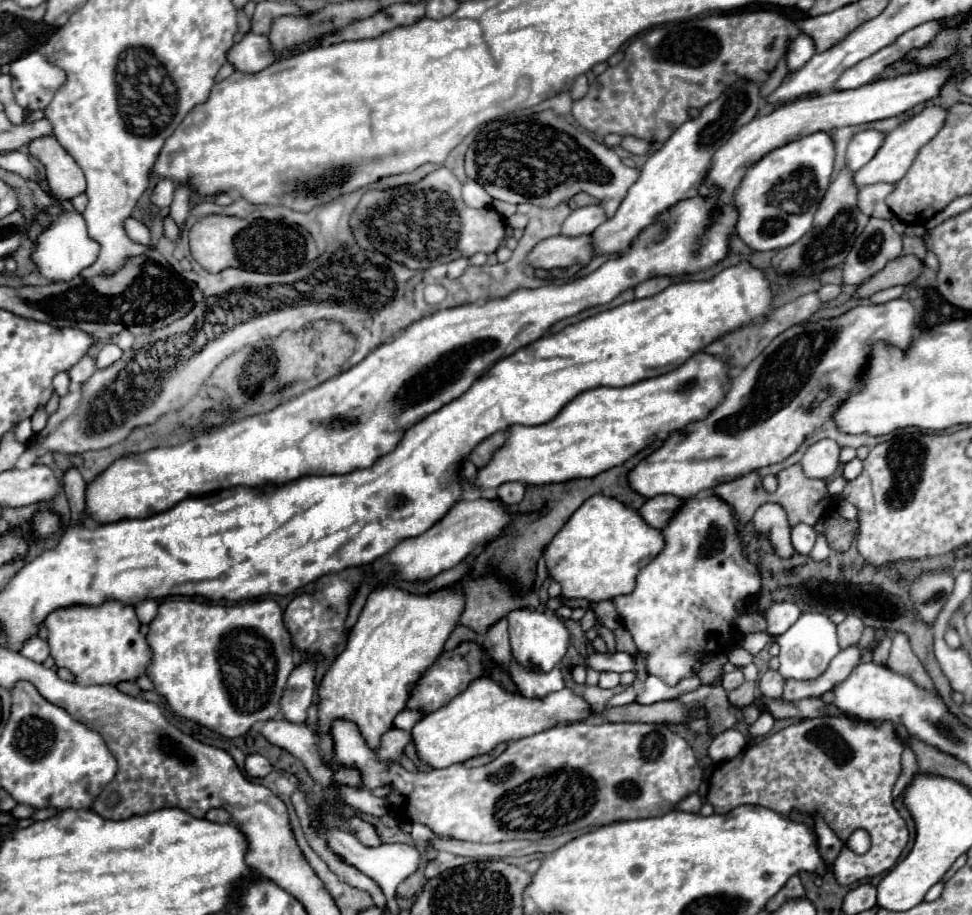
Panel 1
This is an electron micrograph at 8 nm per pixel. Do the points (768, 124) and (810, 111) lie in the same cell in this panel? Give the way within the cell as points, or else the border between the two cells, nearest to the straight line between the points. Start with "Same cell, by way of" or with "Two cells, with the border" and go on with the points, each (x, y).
Same cell, by way of (789, 118)

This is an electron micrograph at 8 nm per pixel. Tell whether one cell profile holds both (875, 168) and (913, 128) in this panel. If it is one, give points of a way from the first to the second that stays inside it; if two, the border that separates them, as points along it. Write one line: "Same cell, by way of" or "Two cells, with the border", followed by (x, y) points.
Same cell, by way of (886, 150)

